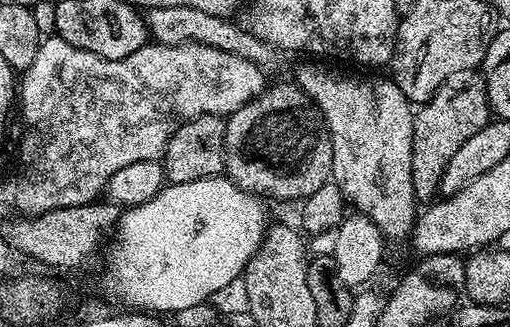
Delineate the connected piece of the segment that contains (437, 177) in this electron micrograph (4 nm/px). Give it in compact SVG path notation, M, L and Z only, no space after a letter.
M478 69L452 73L452 77L436 89L434 96L415 110L412 133L412 189L415 200L435 198L444 169L456 149L460 149L472 133L480 133L491 119L490 102L486 100L486 80Z

